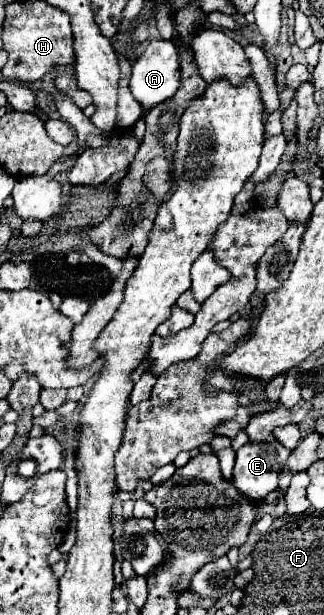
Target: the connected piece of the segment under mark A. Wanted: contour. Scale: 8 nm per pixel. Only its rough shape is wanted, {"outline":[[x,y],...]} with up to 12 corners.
{"outline":[[152,39],[132,67],[134,99],[150,109],[180,87],[180,53]]}

